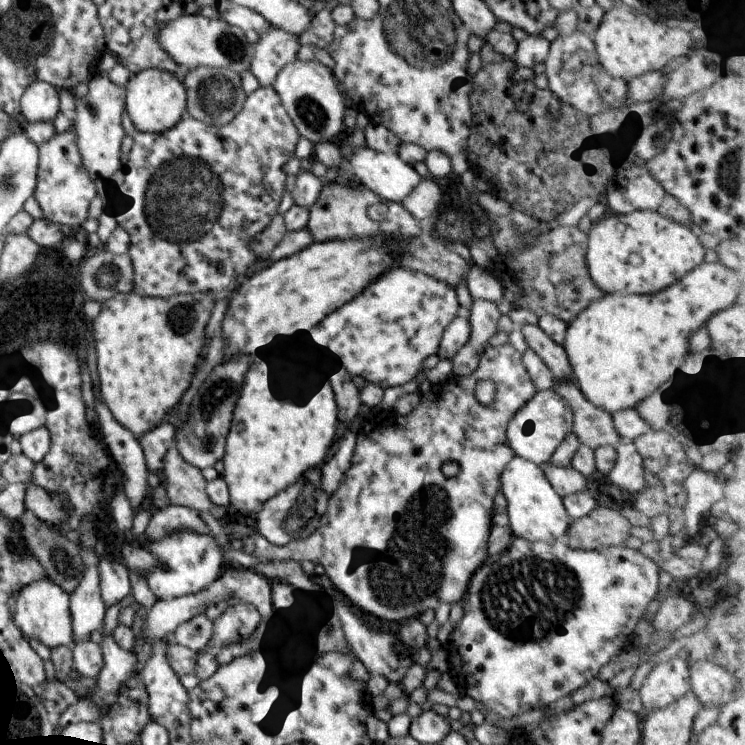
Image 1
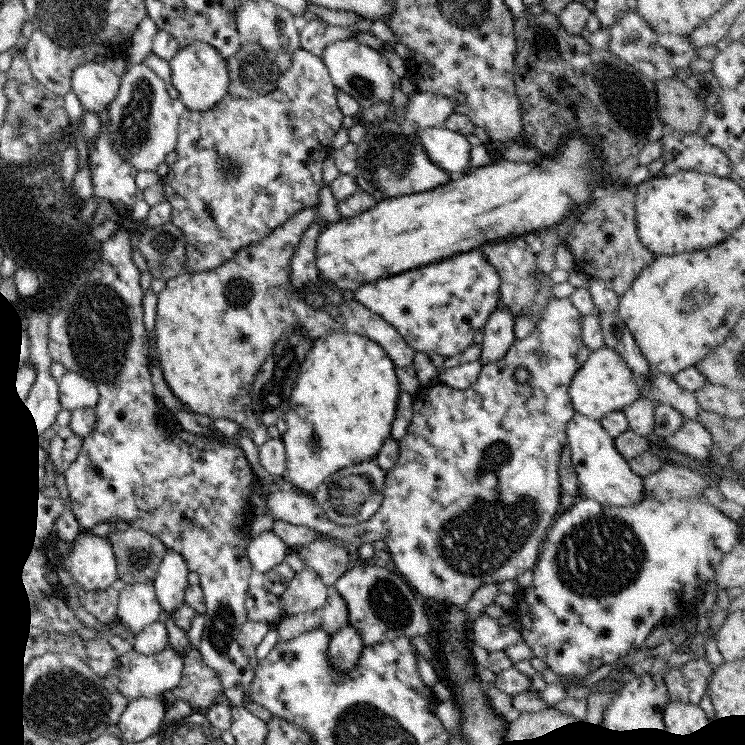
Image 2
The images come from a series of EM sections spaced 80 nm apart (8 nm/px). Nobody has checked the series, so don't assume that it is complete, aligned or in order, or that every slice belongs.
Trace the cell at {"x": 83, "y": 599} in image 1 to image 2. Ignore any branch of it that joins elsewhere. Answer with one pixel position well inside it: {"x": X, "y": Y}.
{"x": 138, "y": 606}

